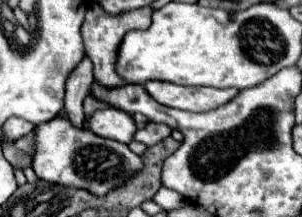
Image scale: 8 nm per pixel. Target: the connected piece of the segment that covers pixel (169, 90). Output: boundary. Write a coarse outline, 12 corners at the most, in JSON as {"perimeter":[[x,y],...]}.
{"perimeter":[[149,82],[163,106],[209,112],[233,100],[235,88],[193,88]]}

